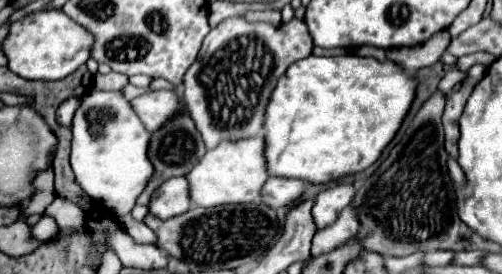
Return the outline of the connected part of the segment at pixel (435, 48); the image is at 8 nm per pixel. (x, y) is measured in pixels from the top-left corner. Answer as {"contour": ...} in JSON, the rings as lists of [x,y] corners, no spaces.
{"contour":[[[439,31],[429,41],[417,47],[401,47],[401,49],[387,49],[387,59],[403,67],[407,73],[415,73],[417,69],[425,65],[433,65],[441,59],[441,55],[447,51],[451,43],[451,37],[447,31]]]}

